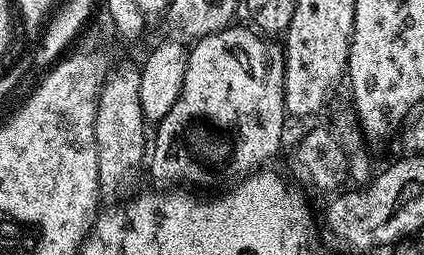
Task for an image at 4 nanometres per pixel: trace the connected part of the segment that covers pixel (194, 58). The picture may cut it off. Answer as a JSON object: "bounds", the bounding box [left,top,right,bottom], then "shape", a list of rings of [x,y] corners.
{"bounds":[149,24,288,188],"shape":[[[232,24],[227,27],[226,30],[218,30],[217,32],[213,32],[209,36],[205,36],[204,38],[198,39],[190,47],[188,56],[187,56],[187,67],[185,68],[185,84],[181,88],[181,96],[177,100],[177,104],[173,104],[173,108],[169,108],[169,116],[165,116],[162,118],[160,122],[157,123],[157,129],[159,130],[156,132],[154,131],[153,134],[153,145],[150,147],[149,150],[149,170],[151,166],[151,178],[155,182],[160,182],[158,185],[163,188],[175,188],[178,187],[180,184],[186,184],[188,187],[191,188],[199,188],[195,186],[219,186],[215,188],[227,188],[230,187],[232,184],[239,181],[240,178],[252,173],[256,168],[262,167],[264,164],[270,163],[267,162],[270,160],[271,157],[274,156],[275,153],[279,150],[279,145],[283,142],[283,118],[286,119],[288,117],[287,109],[285,108],[285,102],[283,100],[283,48],[282,45],[278,41],[272,40],[270,37],[264,36],[254,29],[248,28],[246,25],[239,26],[240,24]]]}

